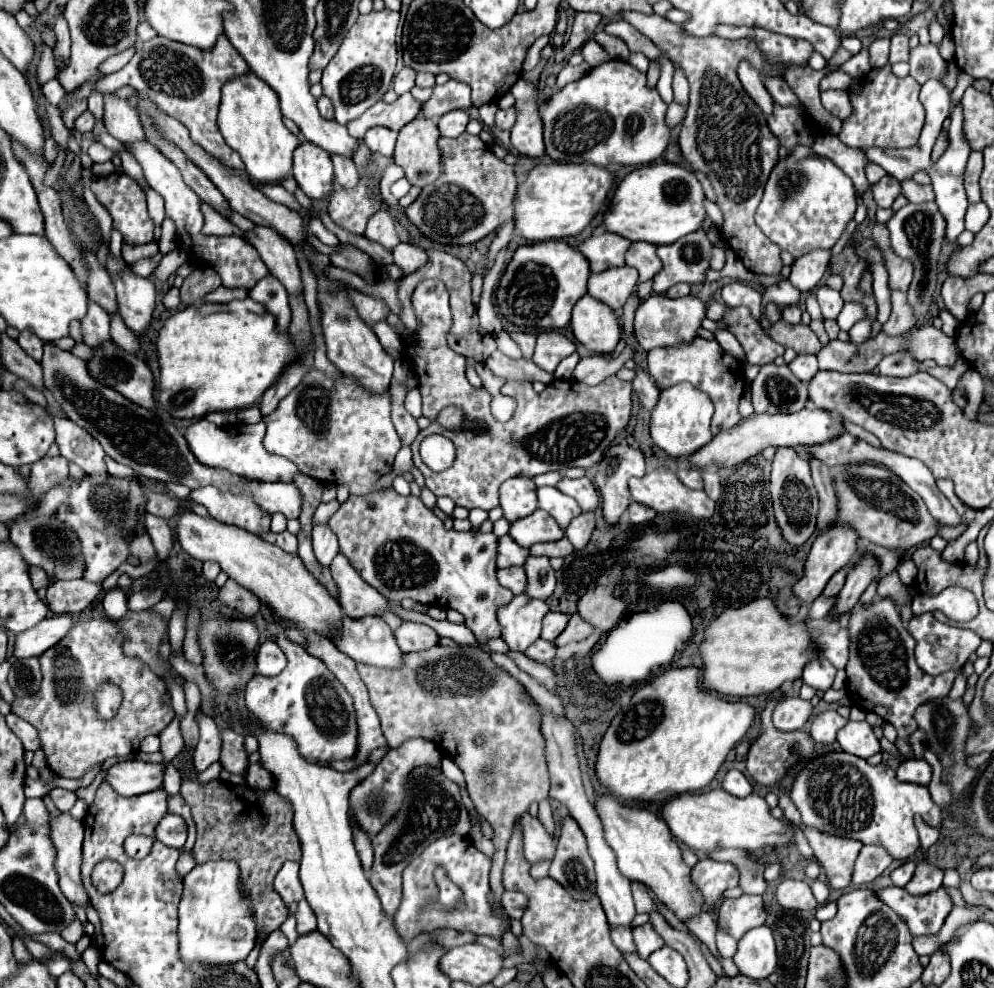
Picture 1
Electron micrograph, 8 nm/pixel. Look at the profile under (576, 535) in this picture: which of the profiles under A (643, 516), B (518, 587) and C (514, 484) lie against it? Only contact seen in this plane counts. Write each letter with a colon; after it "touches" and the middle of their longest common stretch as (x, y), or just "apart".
A: apart
B: apart
C: apart

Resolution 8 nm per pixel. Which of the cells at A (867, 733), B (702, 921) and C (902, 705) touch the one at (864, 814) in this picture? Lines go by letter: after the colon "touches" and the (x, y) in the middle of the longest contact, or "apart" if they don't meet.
A: touches (853, 755)
B: apart
C: apart

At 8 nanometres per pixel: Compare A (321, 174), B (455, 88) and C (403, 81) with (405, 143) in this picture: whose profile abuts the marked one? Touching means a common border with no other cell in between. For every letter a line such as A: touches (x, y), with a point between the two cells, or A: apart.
A: apart
B: touches (426, 117)
C: apart

